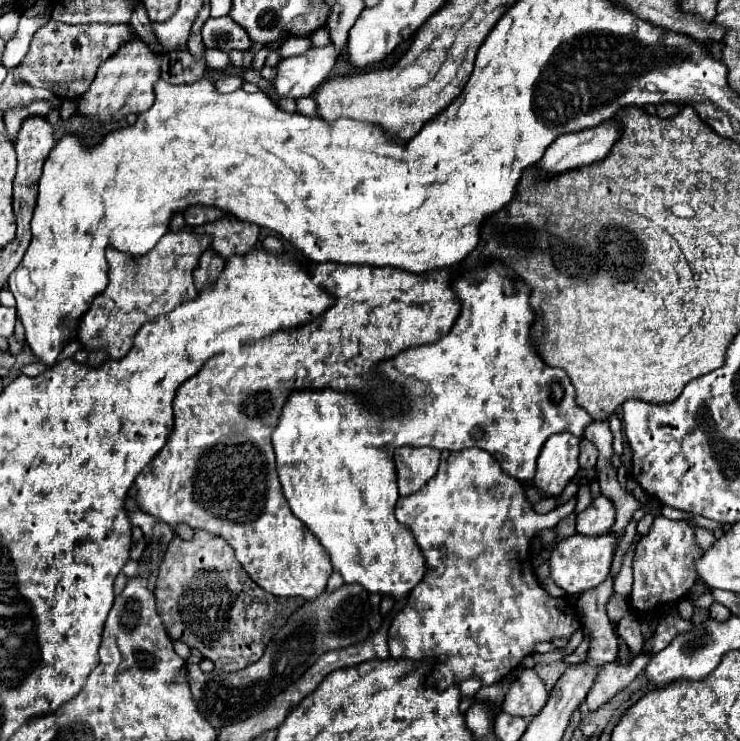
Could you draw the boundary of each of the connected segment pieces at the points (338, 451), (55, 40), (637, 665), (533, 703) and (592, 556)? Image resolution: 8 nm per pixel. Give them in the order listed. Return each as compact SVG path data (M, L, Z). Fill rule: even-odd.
M498 261L460 273L454 281L454 293L462 301L462 311L452 331L436 343L406 349L378 367L384 381L402 385L404 393L400 399L404 399L408 407L404 413L390 407L372 409L366 405L362 393L342 393L334 389L294 391L286 401L272 435L282 491L294 515L326 547L334 571L344 577L344 583L360 583L372 593L392 595L398 601L408 595L426 573L424 557L414 535L394 517L394 507L400 497L392 461L394 449L404 445L434 447L438 451L480 447L500 463L504 473L518 481L530 481L536 473L536 457L550 435L570 431L582 437L584 427L592 421L586 409L578 407L576 391L566 371L546 365L534 349L532 327L536 313L530 305L530 287L526 287L520 277L512 277L510 285L508 275L514 275L514 271ZM416 381L426 385L422 397L416 397Z
M48 21L40 27L30 43L28 55L14 69L16 83L28 83L32 87L52 89L62 99L78 99L96 77L98 67L110 59L126 41L134 37L134 29L128 23L106 25L106 23L86 23L86 25L66 25L60 21Z
M640 653L638 657L632 659L630 665L618 665L618 663L604 663L596 675L596 681L592 685L592 689L588 691L588 697L584 701L584 707L588 711L594 711L598 709L598 705L606 703L608 699L612 699L618 691L622 691L628 683L632 683L640 673L642 669L646 667L646 661L650 659L652 655L646 655L646 653Z
M524 669L512 683L508 697L504 699L502 711L514 717L532 719L546 705L546 687L534 669Z
M576 533L576 535L560 541L548 559L552 581L560 589L566 591L566 595L578 595L578 593L584 593L586 589L600 585L610 573L610 565L612 565L612 557L614 557L614 541L616 541L614 535L610 535L610 533L606 533L602 537L586 537L586 535Z

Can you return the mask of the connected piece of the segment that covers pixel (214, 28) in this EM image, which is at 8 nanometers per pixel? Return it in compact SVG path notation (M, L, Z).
M210 17L202 27L202 39L206 47L216 47L222 51L232 51L232 49L246 51L252 45L248 33L230 17L220 17L220 19Z

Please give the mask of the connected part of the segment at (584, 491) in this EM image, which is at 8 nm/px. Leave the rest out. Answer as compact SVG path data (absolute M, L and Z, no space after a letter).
M587 484L579 487L577 499L576 513L580 513L584 507L588 507L592 503L593 498L591 497L590 489Z

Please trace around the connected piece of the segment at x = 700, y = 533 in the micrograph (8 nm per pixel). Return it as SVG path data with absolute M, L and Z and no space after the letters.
M699 526L694 527L694 533L696 535L696 542L703 550L709 549L716 541L711 532Z

